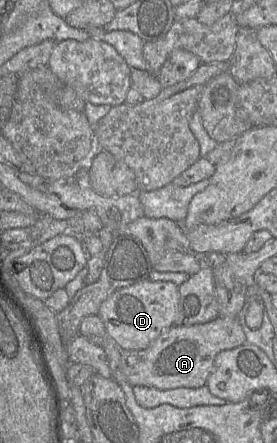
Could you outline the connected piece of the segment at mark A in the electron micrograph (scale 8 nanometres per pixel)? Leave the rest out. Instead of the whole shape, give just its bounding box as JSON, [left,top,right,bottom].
[121,316,246,390]

